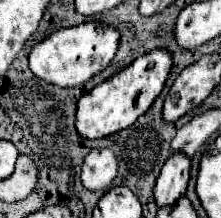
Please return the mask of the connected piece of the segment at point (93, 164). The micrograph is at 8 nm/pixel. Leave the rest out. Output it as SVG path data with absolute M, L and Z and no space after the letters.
M92 149L82 163L82 185L90 191L106 189L118 173L118 159L110 149Z

